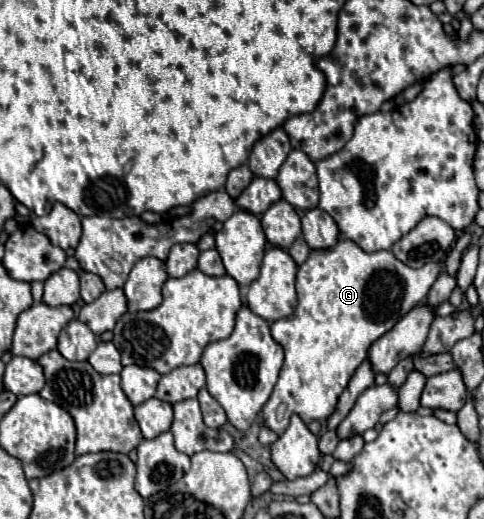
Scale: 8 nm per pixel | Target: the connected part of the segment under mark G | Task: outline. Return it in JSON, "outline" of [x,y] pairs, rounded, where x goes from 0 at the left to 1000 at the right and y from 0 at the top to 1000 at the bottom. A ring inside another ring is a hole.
{"outline":[[[700,462],[684,482],[647,482],[614,524],[618,586],[610,601],[597,613],[560,624],[560,647],[585,671],[589,697],[581,705],[568,751],[539,790],[548,825],[572,836],[589,832],[601,798],[618,798],[630,817],[643,809],[676,809],[688,798],[696,767],[713,751],[733,709],[758,690],[762,667],[804,640],[853,590],[870,586],[903,532],[915,524],[915,505],[890,505],[874,516],[845,516],[833,505],[820,505],[804,482],[758,489],[721,462]]]}

